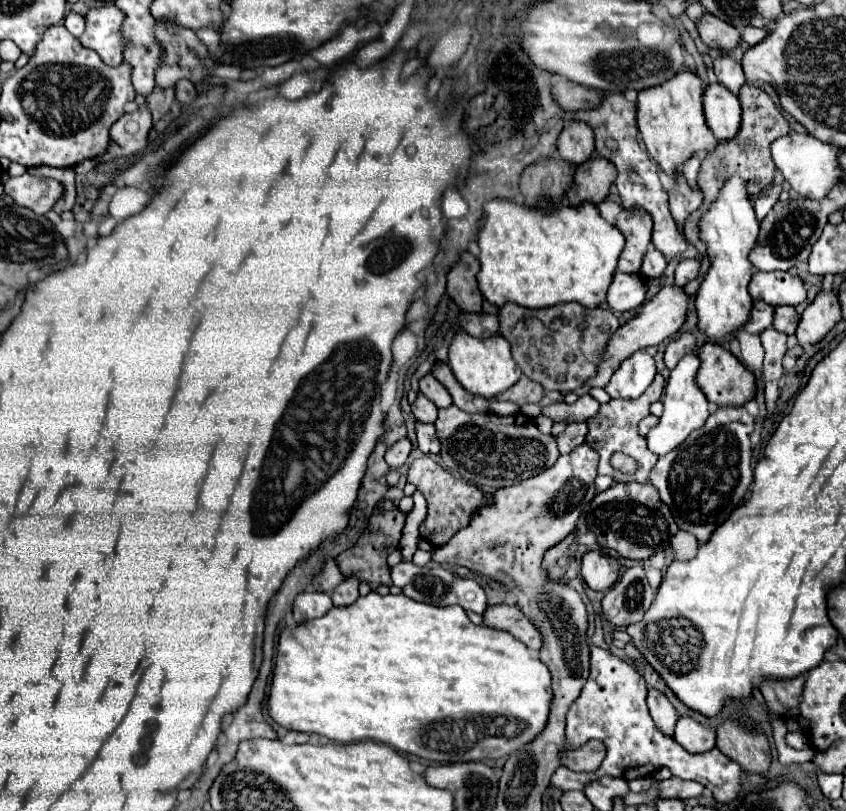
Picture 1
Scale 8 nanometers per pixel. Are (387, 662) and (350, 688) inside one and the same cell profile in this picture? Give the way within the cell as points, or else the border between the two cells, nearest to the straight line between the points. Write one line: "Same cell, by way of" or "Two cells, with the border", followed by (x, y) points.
Same cell, by way of (360, 679)

